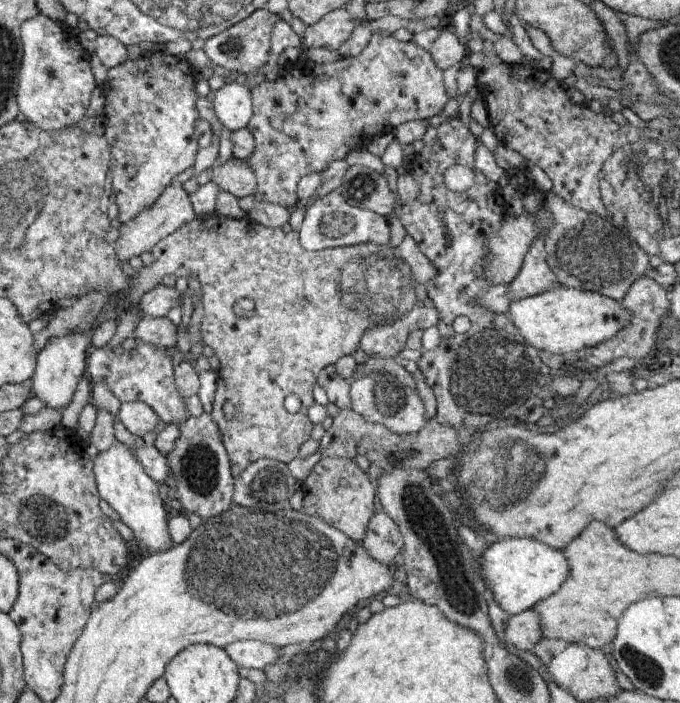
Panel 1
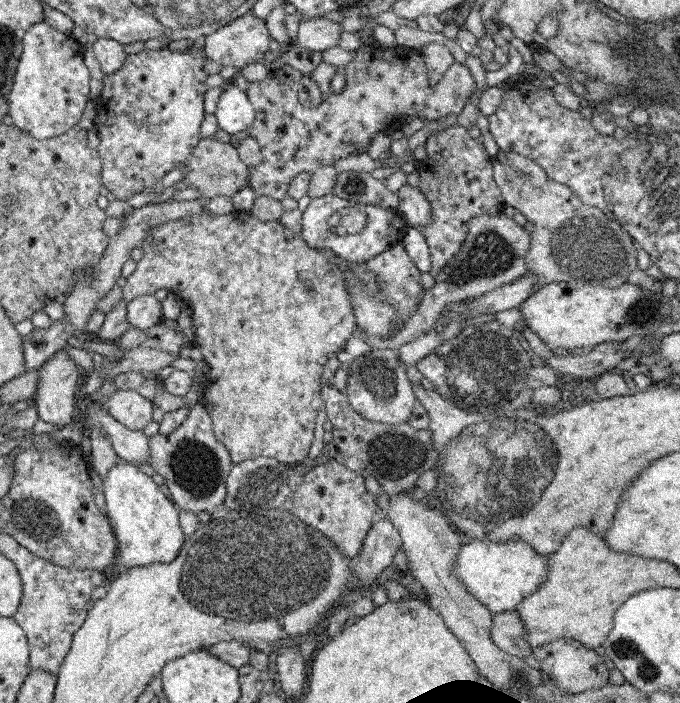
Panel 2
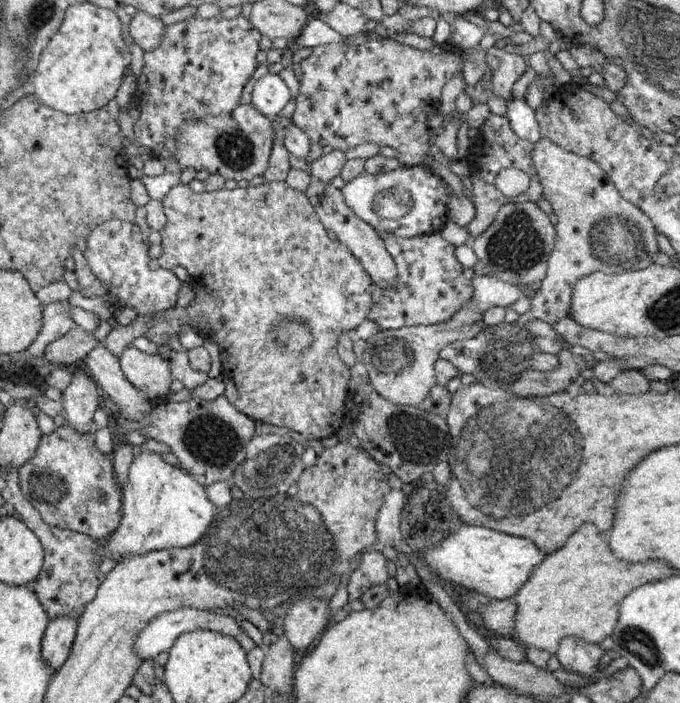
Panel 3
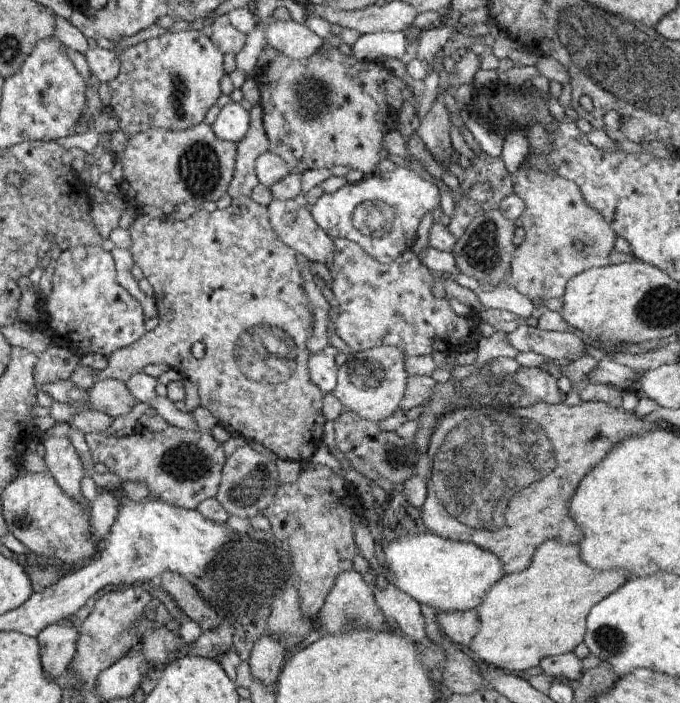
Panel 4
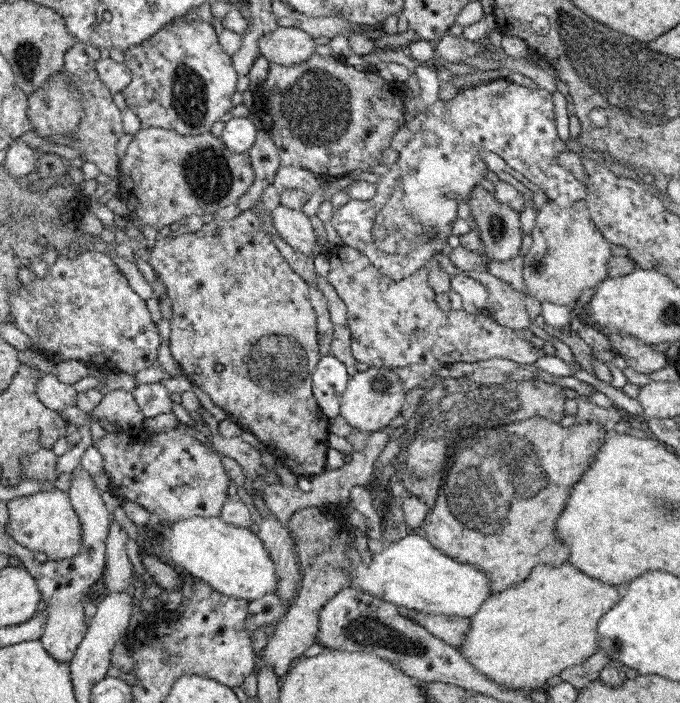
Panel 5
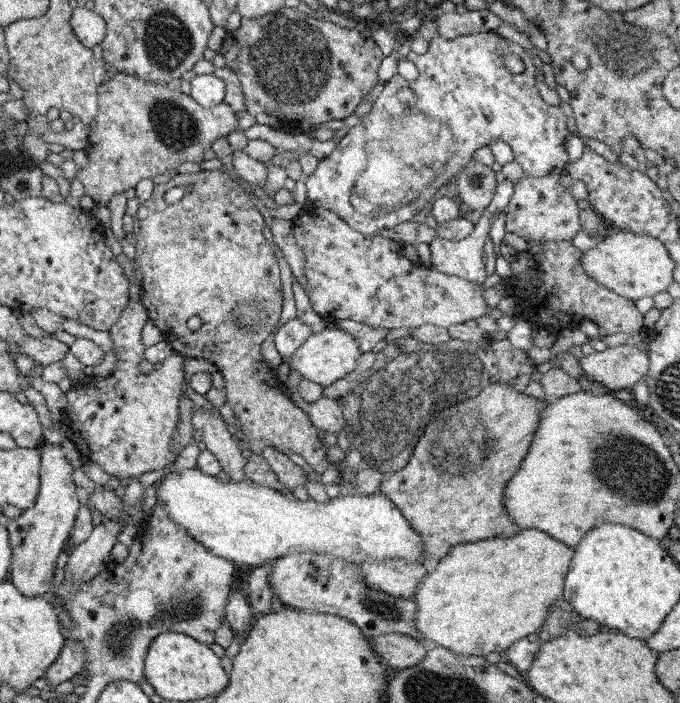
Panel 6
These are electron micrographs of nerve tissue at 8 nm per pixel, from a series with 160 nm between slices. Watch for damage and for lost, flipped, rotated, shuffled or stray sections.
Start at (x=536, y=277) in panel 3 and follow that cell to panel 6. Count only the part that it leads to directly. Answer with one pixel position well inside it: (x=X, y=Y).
(x=477, y=185)

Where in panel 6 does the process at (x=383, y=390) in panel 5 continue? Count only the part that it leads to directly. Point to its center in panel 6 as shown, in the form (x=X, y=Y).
(x=326, y=358)

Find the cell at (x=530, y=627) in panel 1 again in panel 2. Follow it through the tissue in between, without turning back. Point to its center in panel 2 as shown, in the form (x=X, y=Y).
(x=507, y=633)

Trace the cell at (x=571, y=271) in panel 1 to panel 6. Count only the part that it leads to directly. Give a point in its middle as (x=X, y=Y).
(x=542, y=209)

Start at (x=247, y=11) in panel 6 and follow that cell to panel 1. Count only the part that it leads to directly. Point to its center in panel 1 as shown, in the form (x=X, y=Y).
(x=337, y=27)

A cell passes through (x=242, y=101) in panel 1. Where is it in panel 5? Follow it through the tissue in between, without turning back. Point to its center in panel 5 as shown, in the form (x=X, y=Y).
(x=240, y=135)

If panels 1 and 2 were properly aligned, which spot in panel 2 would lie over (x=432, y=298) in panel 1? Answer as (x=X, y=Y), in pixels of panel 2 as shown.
(x=432, y=298)

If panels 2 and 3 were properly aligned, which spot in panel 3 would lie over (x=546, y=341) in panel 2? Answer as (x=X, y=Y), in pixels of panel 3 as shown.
(x=572, y=332)

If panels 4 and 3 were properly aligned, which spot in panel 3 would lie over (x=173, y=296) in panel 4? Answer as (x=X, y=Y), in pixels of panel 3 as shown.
(x=202, y=271)

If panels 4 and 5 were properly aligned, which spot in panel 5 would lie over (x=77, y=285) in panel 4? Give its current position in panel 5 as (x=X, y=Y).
(x=92, y=294)

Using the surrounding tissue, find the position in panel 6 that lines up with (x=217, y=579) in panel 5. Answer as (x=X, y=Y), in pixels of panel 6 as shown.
(x=191, y=532)

